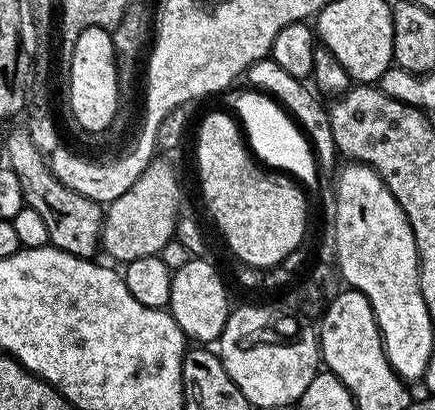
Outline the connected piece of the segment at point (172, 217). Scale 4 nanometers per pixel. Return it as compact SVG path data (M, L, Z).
M160 160L150 162L143 176L139 176L139 180L135 180L135 184L131 184L131 188L119 196L119 200L104 207L100 249L106 250L117 264L152 254L160 255L163 244L167 244L176 235L179 217L177 209L180 206L181 186L177 183L176 172Z

